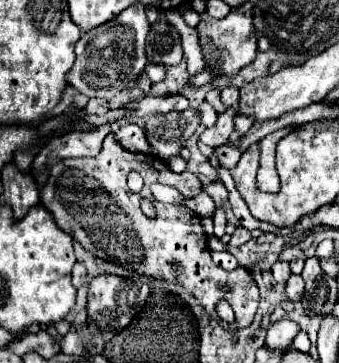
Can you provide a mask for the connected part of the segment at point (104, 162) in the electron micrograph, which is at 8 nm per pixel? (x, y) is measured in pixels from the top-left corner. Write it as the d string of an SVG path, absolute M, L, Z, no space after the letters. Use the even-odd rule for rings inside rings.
M109 133L97 157L63 159L53 165L49 179L41 189L41 203L47 211L51 211L55 223L93 255L151 277L179 281L195 295L195 299L207 309L207 313L219 321L223 329L237 331L249 327L259 305L259 289L251 273L243 267L235 271L225 271L213 263L207 249L207 235L203 233L203 227L199 223L201 219L183 203L155 201L157 217L147 219L141 213L139 203L145 197L153 199L149 183L169 183L169 187L175 187L181 195L187 197L193 197L201 191L201 181L191 171L173 173L159 157L131 153L117 143L113 133ZM131 171L141 173L145 181L141 193L133 193L127 187L127 175ZM221 285L229 285L231 291L221 291ZM221 299L225 299L233 307L233 323L225 323L219 319L215 307Z

